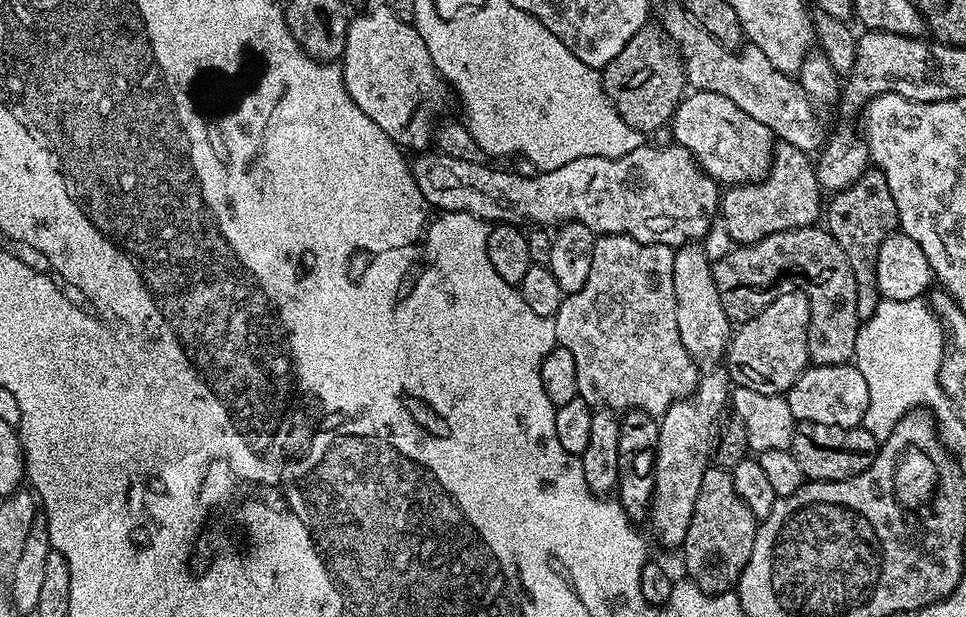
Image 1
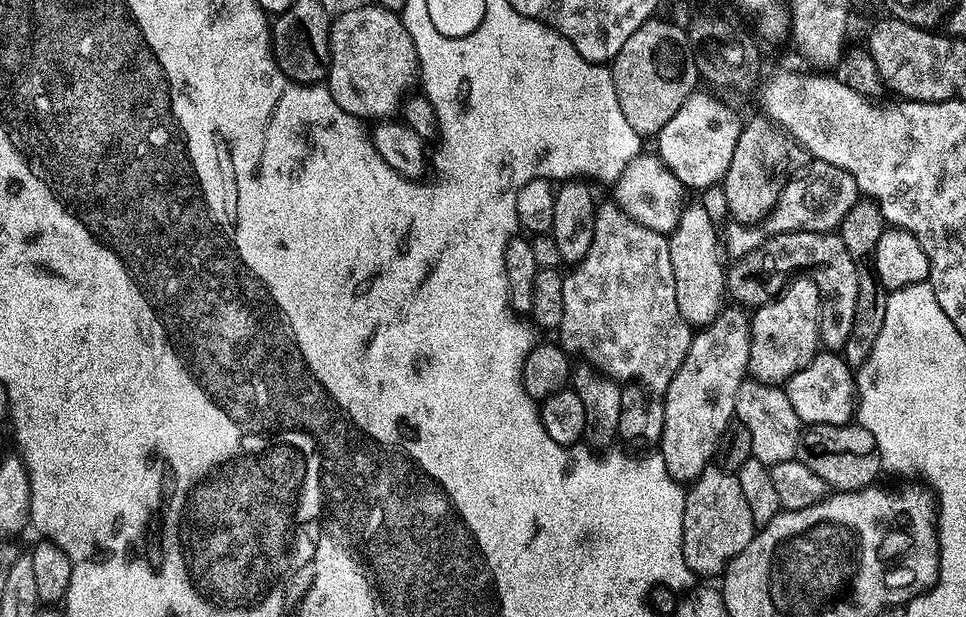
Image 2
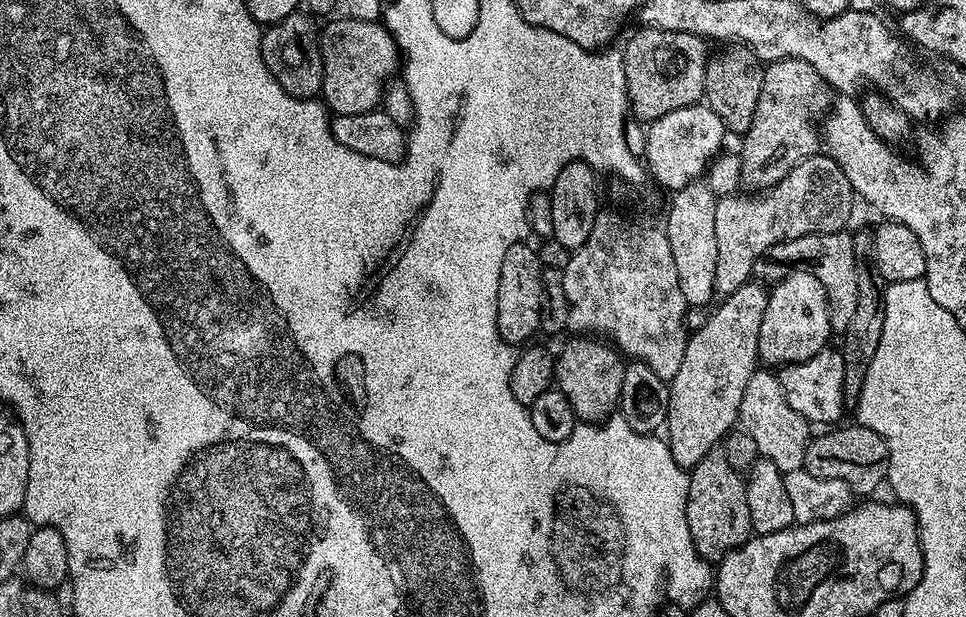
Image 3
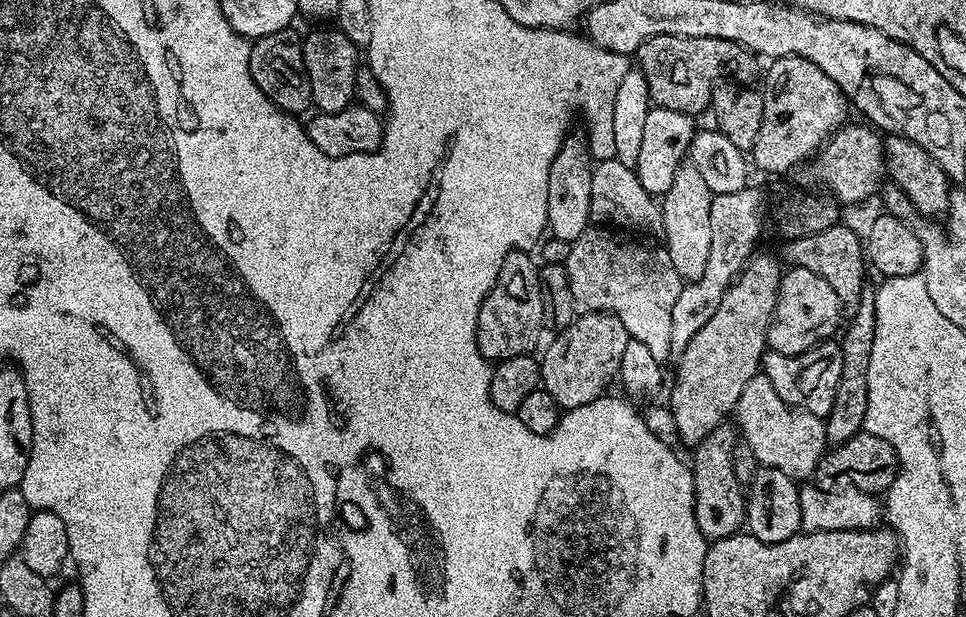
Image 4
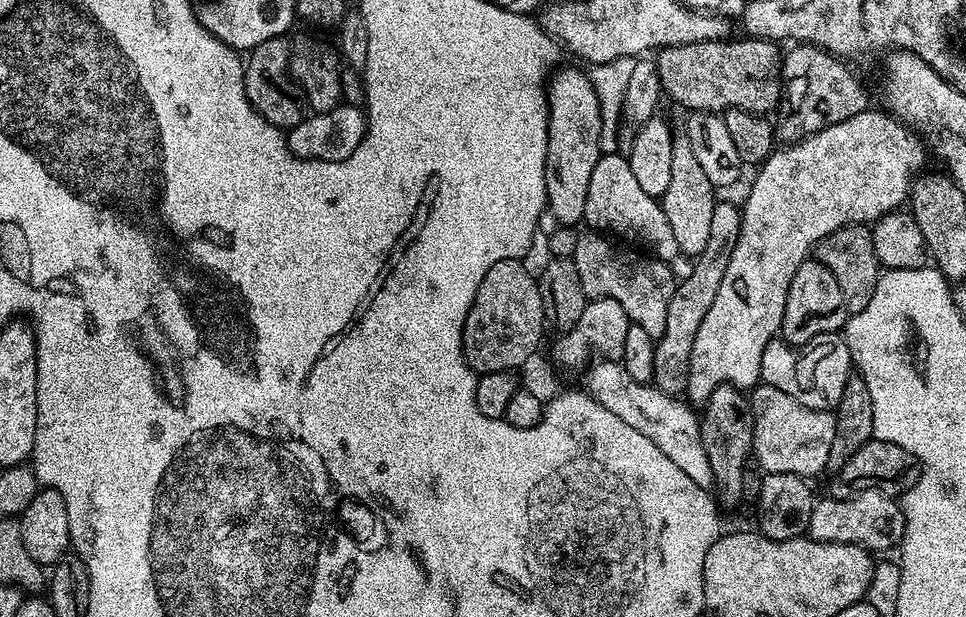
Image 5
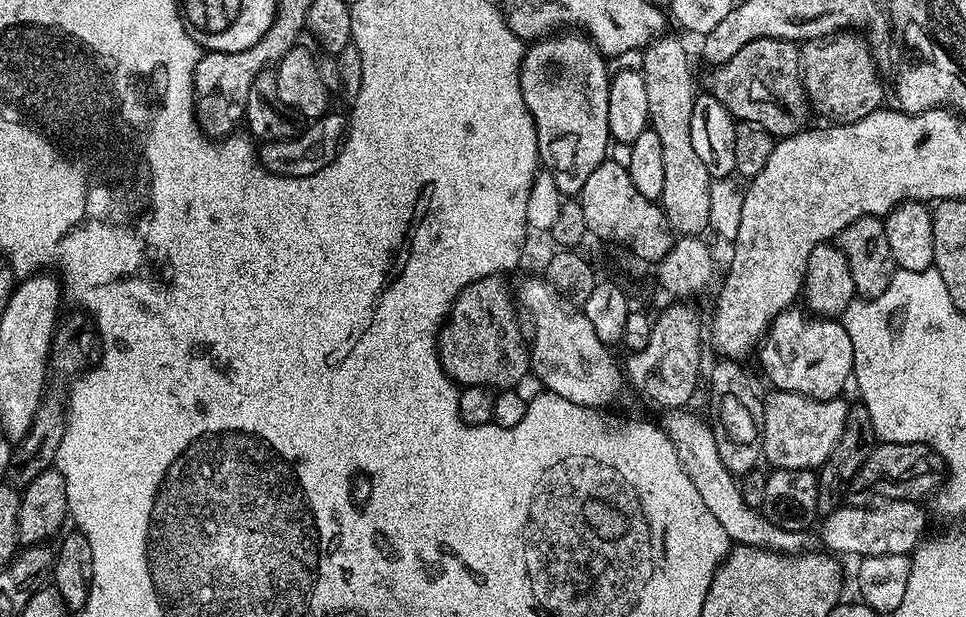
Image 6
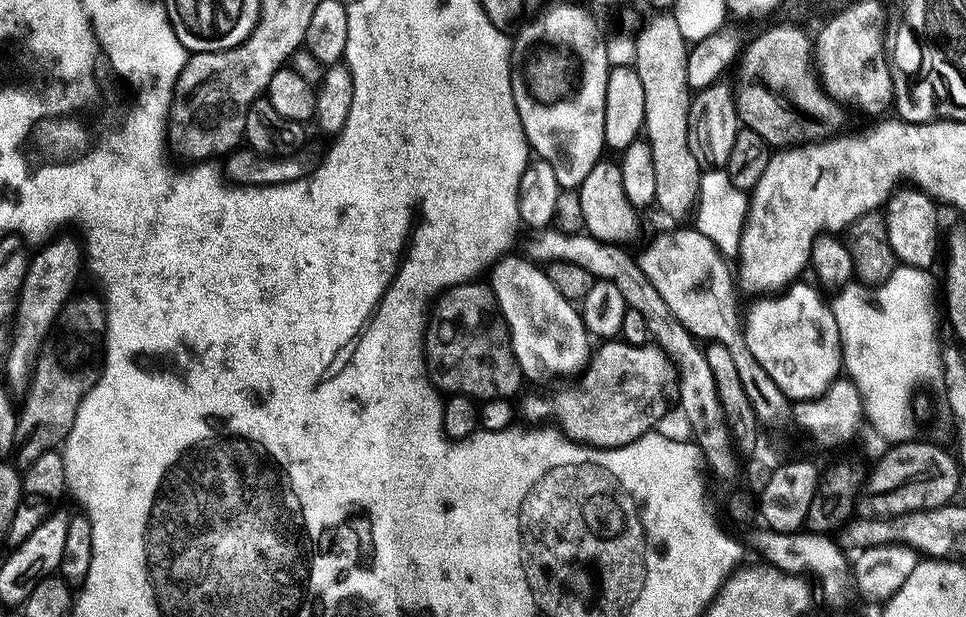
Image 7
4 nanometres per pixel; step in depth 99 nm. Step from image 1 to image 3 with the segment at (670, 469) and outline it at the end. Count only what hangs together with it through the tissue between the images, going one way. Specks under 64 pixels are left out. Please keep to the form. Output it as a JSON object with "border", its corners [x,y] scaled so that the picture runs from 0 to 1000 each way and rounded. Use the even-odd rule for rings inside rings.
{"border":[[[775,457],[748,488],[749,493],[740,507],[734,511],[726,532],[713,543],[712,559],[706,574],[706,593],[702,593],[702,606],[694,619],[692,630],[692,660],[689,663],[689,712],[692,728],[702,749],[702,755],[714,762],[733,733],[738,731],[748,715],[749,705],[763,692],[768,658],[768,639],[772,632],[772,619],[785,601],[785,535],[789,535],[789,509],[793,502],[796,468],[787,460]]]}

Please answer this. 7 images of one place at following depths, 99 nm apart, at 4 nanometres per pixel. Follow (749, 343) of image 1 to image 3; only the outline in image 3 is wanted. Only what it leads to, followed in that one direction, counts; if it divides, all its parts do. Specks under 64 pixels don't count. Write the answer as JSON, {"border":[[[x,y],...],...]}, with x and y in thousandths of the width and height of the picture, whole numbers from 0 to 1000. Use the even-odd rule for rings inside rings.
{"border":[[[820,438],[803,462],[798,462],[793,502],[789,509],[789,535],[785,535],[784,579],[795,590],[811,593],[834,587],[858,562],[857,545],[862,543],[857,507],[855,470],[847,451],[835,438]]]}

